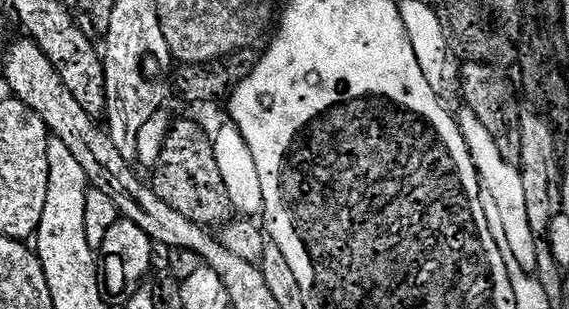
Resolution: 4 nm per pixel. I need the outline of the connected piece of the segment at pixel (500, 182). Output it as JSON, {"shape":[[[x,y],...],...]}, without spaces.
{"shape":[[[466,105],[460,106],[457,111],[461,137],[465,137],[465,145],[469,145],[469,153],[473,157],[473,165],[479,174],[479,182],[493,208],[493,214],[501,217],[501,225],[505,228],[505,237],[509,241],[515,259],[519,259],[519,264],[525,268],[525,273],[538,276],[539,272],[539,247],[535,244],[536,228],[532,226],[530,215],[527,212],[525,188],[522,184],[520,168],[510,163],[503,156],[503,151],[499,148],[500,140],[489,135],[489,129],[481,125],[477,118],[477,113],[469,109]]]}

